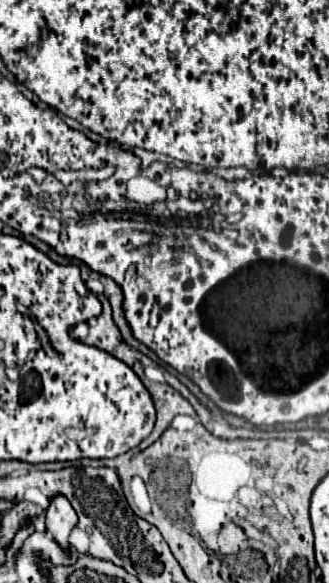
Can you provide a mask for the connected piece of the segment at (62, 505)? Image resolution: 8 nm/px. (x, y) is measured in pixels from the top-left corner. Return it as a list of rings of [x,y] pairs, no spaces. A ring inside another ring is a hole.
[[[57,494],[51,498],[49,508],[45,510],[45,518],[47,518],[47,532],[61,544],[67,546],[69,542],[69,534],[73,530],[73,526],[77,524],[77,514],[73,510],[73,506],[67,502],[67,498],[63,494]]]

